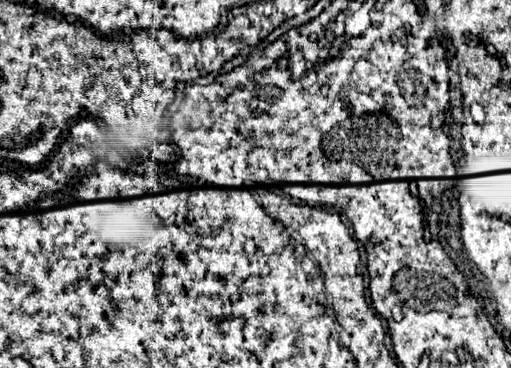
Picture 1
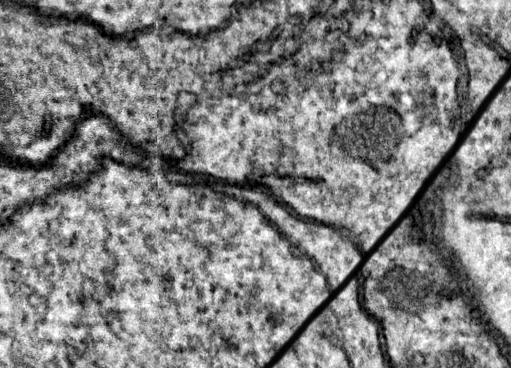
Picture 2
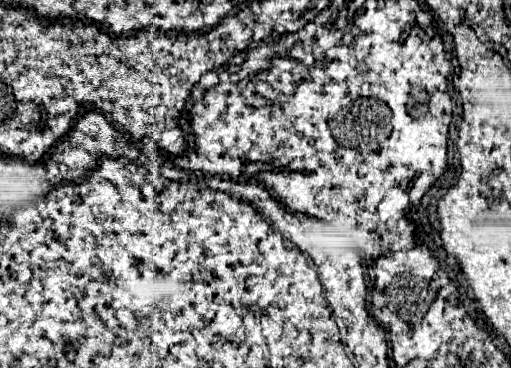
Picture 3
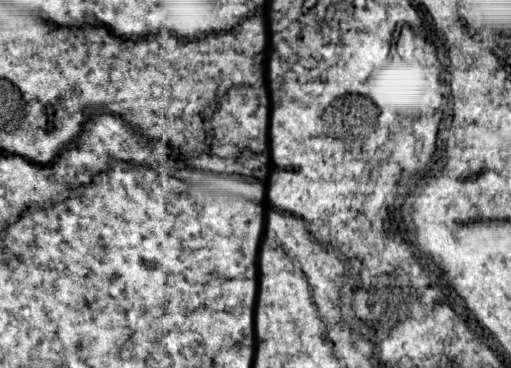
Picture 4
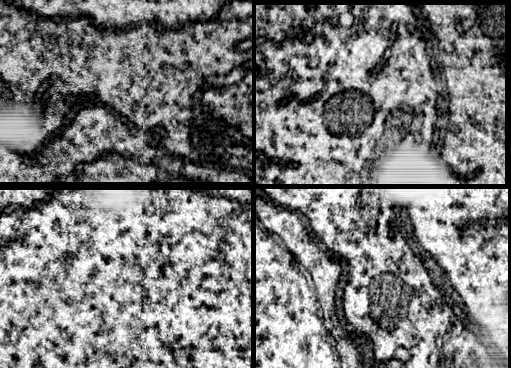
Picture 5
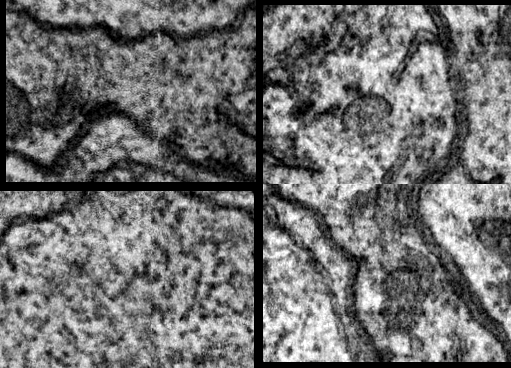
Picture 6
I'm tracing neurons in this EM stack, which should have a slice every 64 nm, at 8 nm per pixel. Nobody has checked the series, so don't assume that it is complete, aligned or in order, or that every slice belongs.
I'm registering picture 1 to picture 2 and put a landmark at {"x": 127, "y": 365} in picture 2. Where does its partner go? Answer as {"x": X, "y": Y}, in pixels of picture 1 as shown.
{"x": 121, "y": 355}

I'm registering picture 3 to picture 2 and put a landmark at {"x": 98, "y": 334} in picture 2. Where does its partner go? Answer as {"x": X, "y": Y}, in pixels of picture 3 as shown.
{"x": 93, "y": 330}

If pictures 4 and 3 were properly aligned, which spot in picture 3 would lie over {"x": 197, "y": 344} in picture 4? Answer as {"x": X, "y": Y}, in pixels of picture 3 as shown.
{"x": 188, "y": 343}

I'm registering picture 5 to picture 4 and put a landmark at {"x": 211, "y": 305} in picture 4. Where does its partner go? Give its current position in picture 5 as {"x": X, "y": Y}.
{"x": 189, "y": 301}

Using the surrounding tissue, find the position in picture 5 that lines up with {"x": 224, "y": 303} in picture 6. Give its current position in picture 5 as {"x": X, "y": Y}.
{"x": 214, "y": 294}

